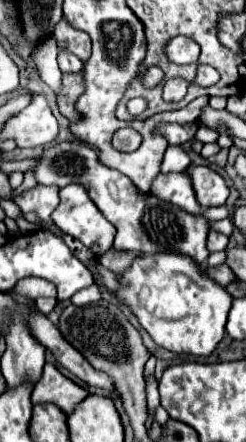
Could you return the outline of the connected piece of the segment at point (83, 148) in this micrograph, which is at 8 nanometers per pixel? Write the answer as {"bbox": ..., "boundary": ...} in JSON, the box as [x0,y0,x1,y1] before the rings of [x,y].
{"bbox":[33,141,209,261],"boundary":[[[63,141],[55,143],[37,157],[37,165],[33,169],[37,183],[41,185],[57,185],[65,187],[67,183],[83,185],[99,211],[117,227],[113,249],[117,251],[141,251],[141,253],[157,253],[157,251],[175,251],[193,257],[195,261],[207,261],[207,235],[209,225],[203,215],[189,215],[171,203],[163,203],[155,197],[139,193],[133,183],[129,183],[127,175],[113,171],[111,167],[99,161],[99,153],[81,141]]]}

